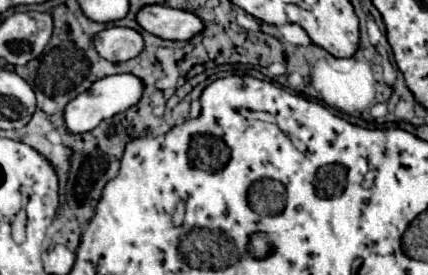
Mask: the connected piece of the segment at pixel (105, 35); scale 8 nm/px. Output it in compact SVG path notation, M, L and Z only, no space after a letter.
M111 26L101 30L95 36L95 48L99 56L111 62L125 62L141 54L143 50L143 36L133 30L133 28L121 28L121 26Z

